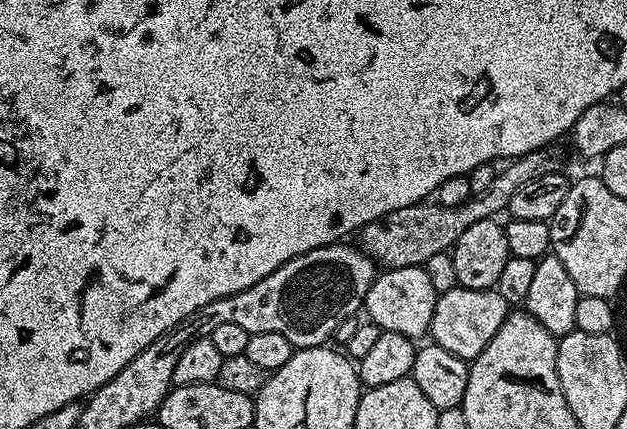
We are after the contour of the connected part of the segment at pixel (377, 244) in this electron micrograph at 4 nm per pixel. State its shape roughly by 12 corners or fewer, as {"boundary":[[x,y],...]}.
{"boundary":[[544,146],[511,159],[486,192],[458,208],[432,200],[398,208],[359,231],[359,249],[393,270],[423,266],[510,196],[559,173]]}

